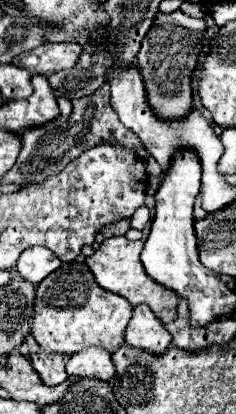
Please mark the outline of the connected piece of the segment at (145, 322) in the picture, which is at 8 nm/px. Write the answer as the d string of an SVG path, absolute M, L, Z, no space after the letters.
M138 304L126 328L126 344L154 354L162 354L166 352L170 342L172 342L170 332L164 328L164 324L158 318L154 318L150 306Z

